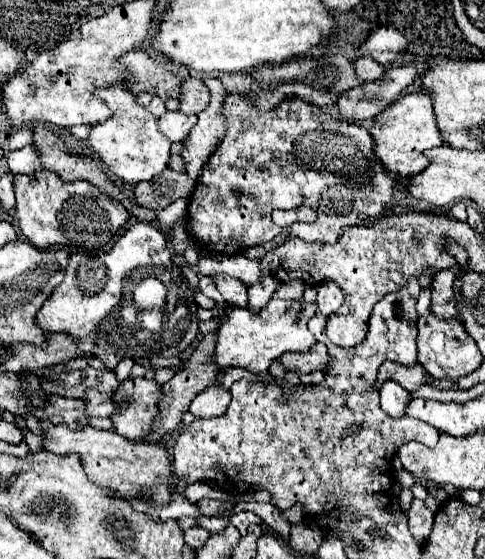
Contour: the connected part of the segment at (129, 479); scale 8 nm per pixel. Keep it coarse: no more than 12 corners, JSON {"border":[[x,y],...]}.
{"border":[[42,422],[42,448],[78,454],[90,482],[166,504],[168,452],[116,432]]}

